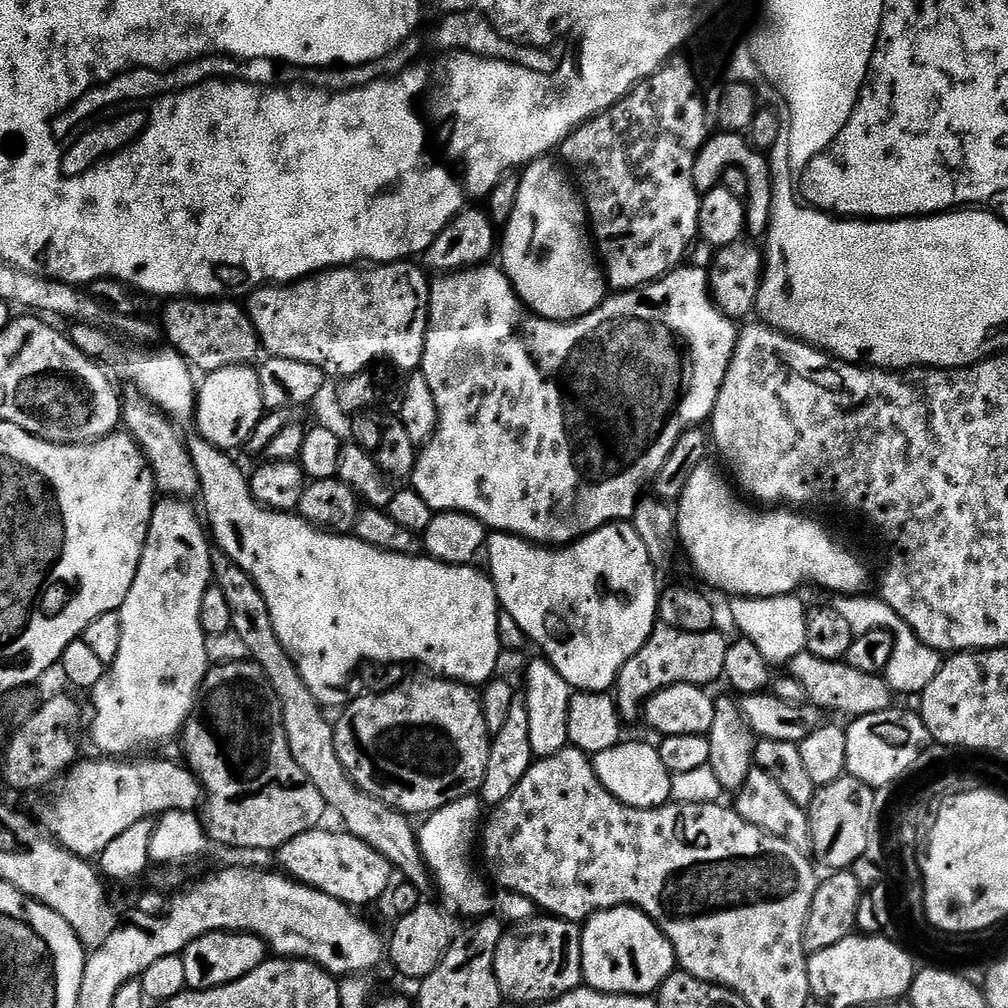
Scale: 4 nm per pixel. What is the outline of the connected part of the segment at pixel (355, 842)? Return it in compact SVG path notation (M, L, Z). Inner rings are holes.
M317 826L306 834L298 834L298 838L290 838L280 848L275 849L275 867L283 875L296 880L300 884L305 884L311 888L317 888L322 894L334 898L338 902L349 906L360 906L356 904L375 905L375 902L383 892L394 883L394 869L387 860L382 858L366 842L362 842L357 836L351 836L346 830L340 832L327 832L324 826Z

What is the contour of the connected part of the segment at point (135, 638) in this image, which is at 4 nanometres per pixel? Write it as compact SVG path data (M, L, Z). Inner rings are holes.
M164 498L161 501L152 509L150 530L146 534L134 586L130 586L130 594L126 594L119 611L122 646L118 646L118 658L114 658L98 686L90 692L92 708L96 711L92 720L92 740L100 751L97 753L108 758L128 758L139 748L148 748L151 744L160 746L171 741L171 736L179 737L210 667L200 611L202 598L214 580L214 552L201 517L196 517L188 505L191 503L180 498Z

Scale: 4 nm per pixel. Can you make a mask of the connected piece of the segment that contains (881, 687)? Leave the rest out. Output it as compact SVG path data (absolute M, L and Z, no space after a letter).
M805 651L788 661L786 672L789 677L796 679L798 684L802 686L808 695L807 703L825 713L837 712L840 716L855 718L881 712L893 707L894 704L893 690L883 675L859 672L851 668L847 662L823 660Z

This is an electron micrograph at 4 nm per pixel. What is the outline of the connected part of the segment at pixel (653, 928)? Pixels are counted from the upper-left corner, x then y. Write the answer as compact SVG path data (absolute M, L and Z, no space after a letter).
M631 906L592 913L583 921L580 945L583 983L596 992L648 996L655 993L660 983L678 968L672 943L646 913Z

